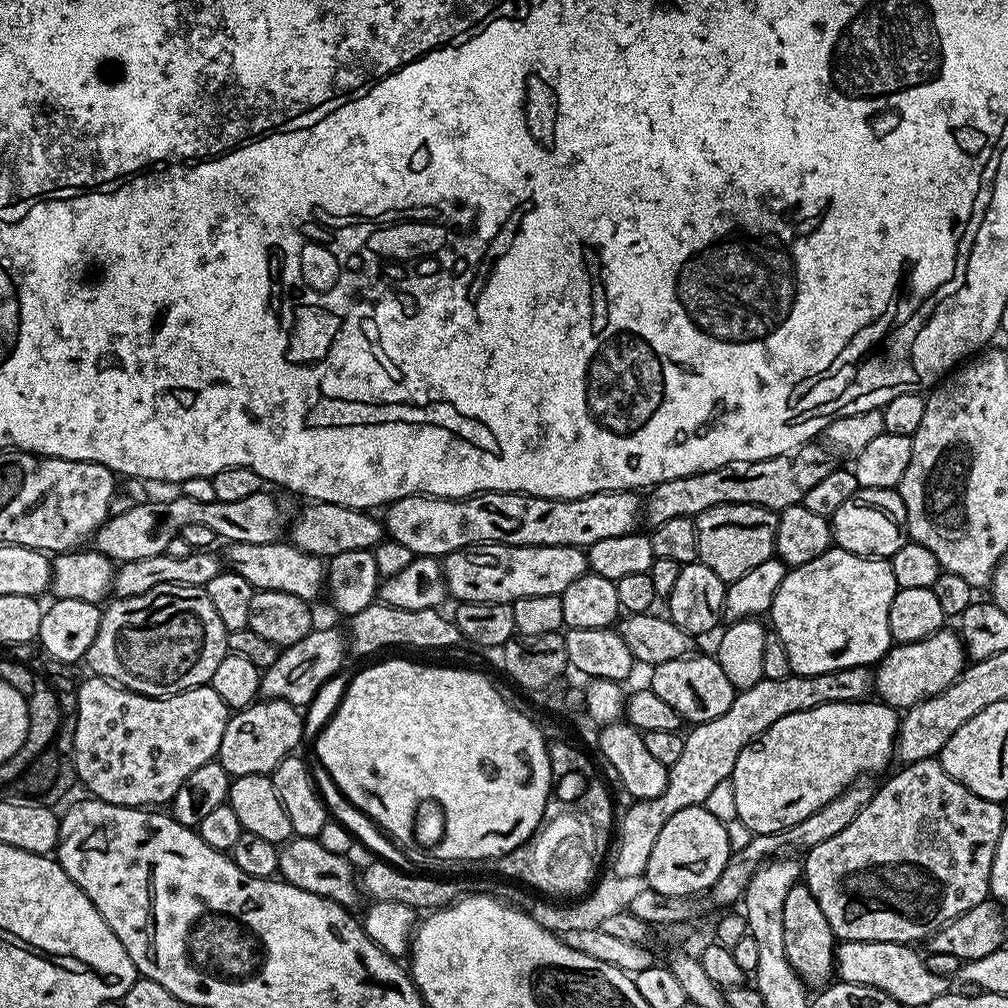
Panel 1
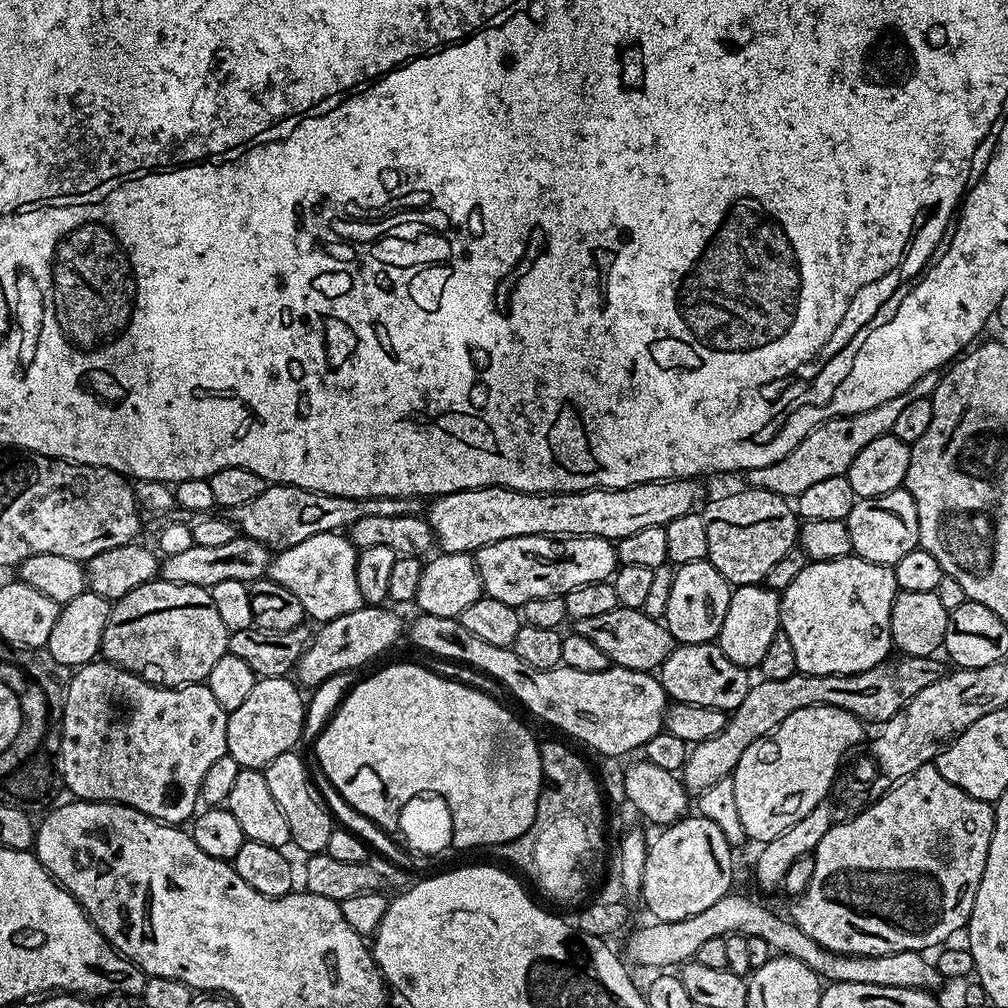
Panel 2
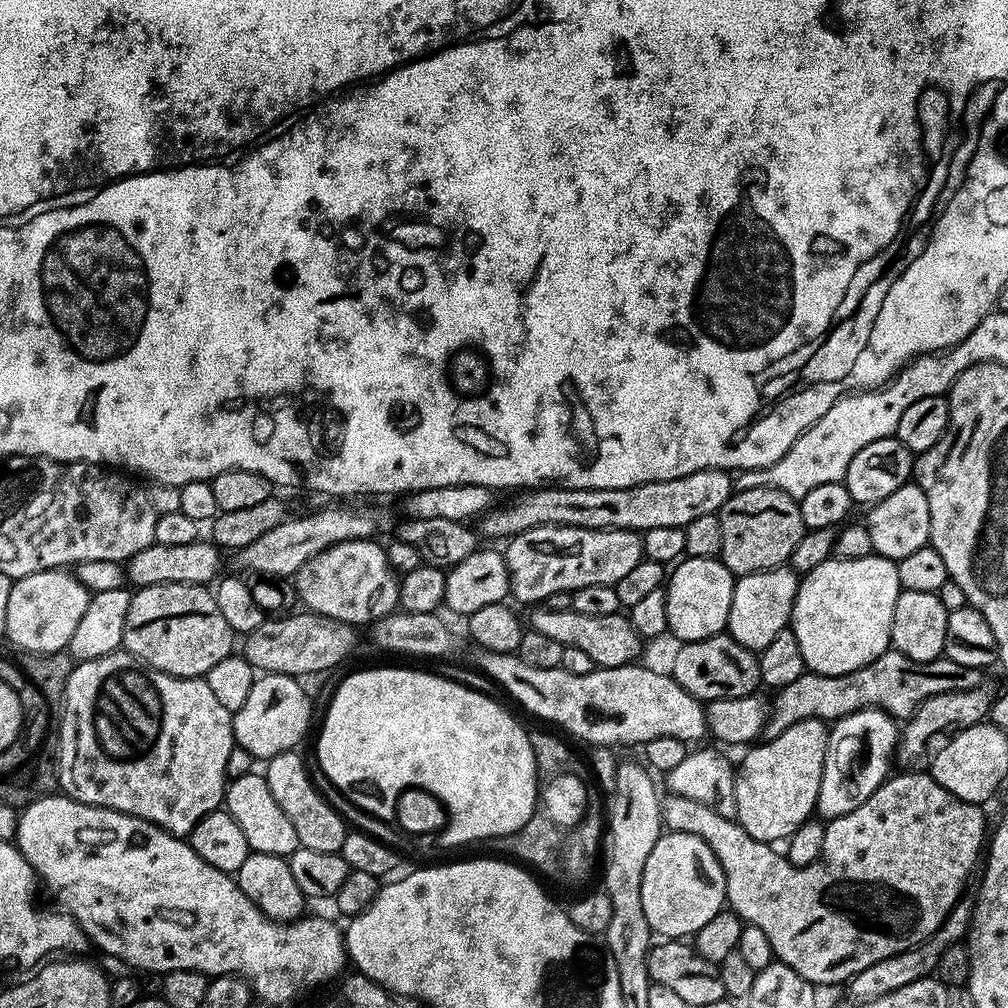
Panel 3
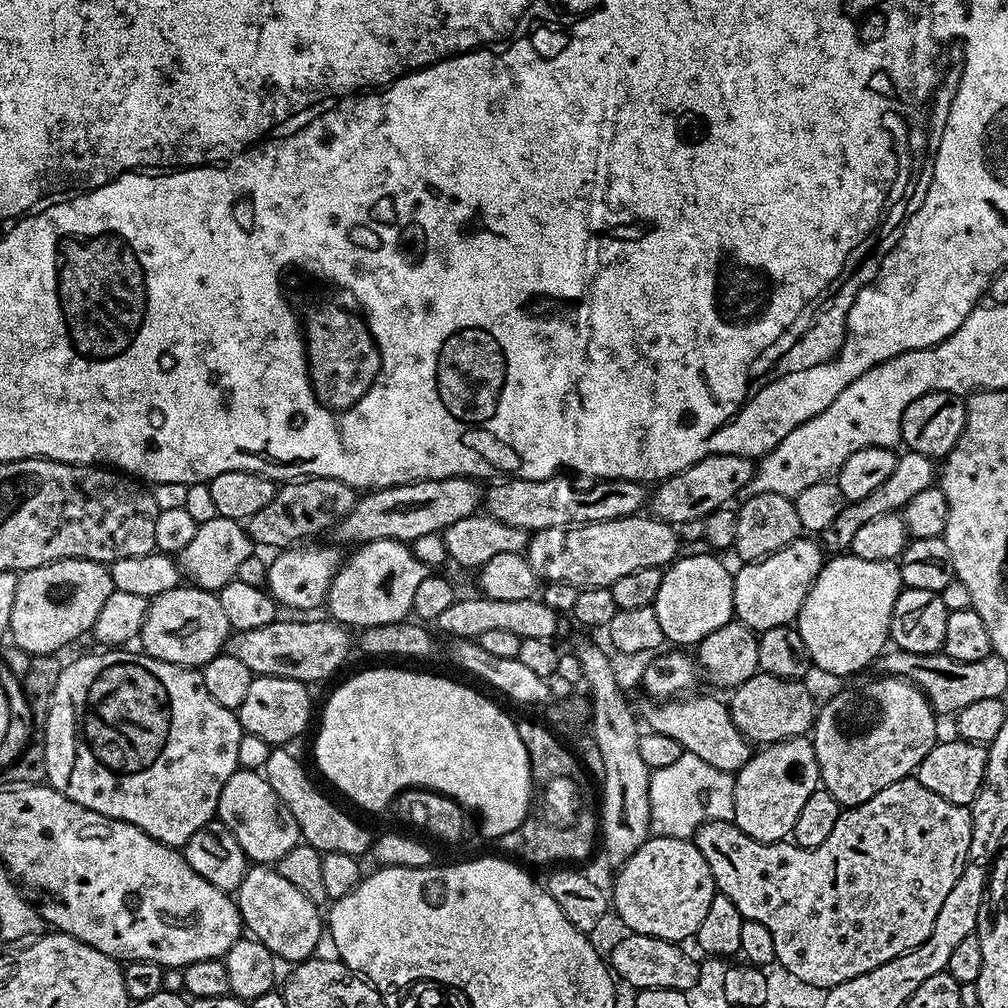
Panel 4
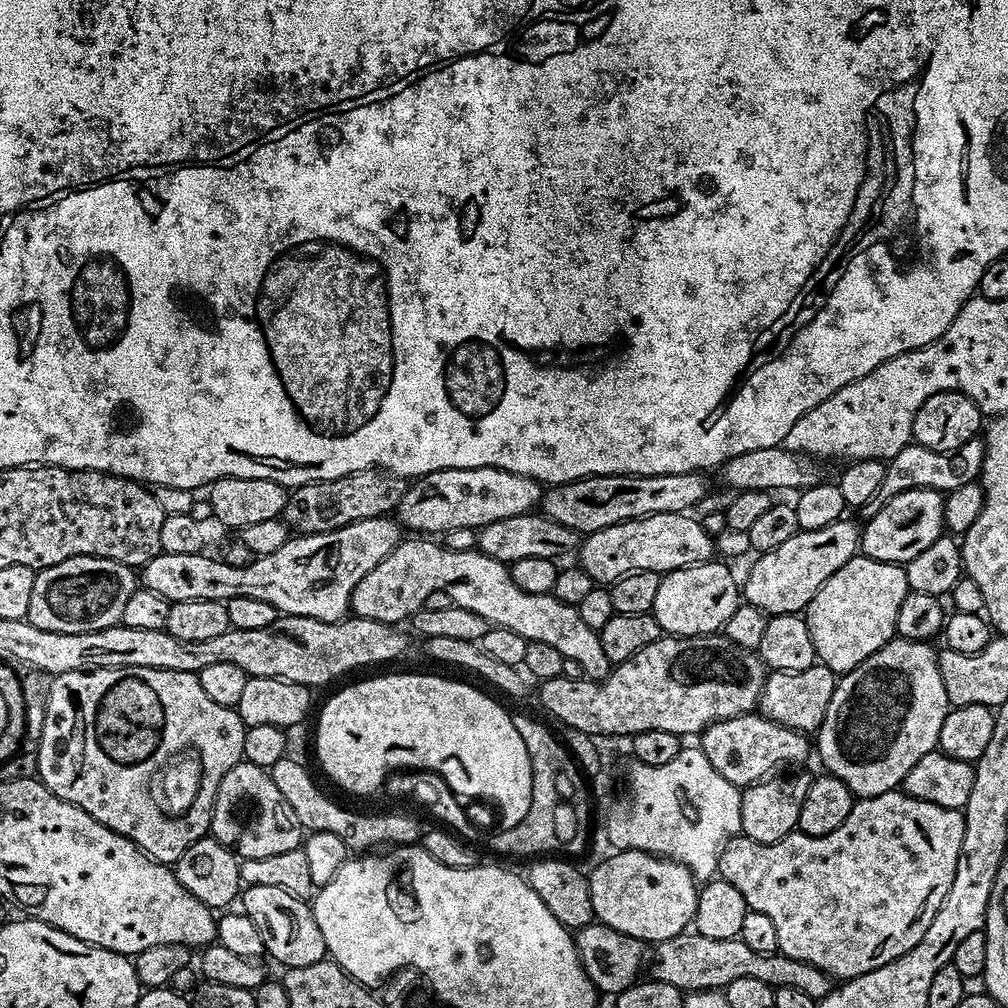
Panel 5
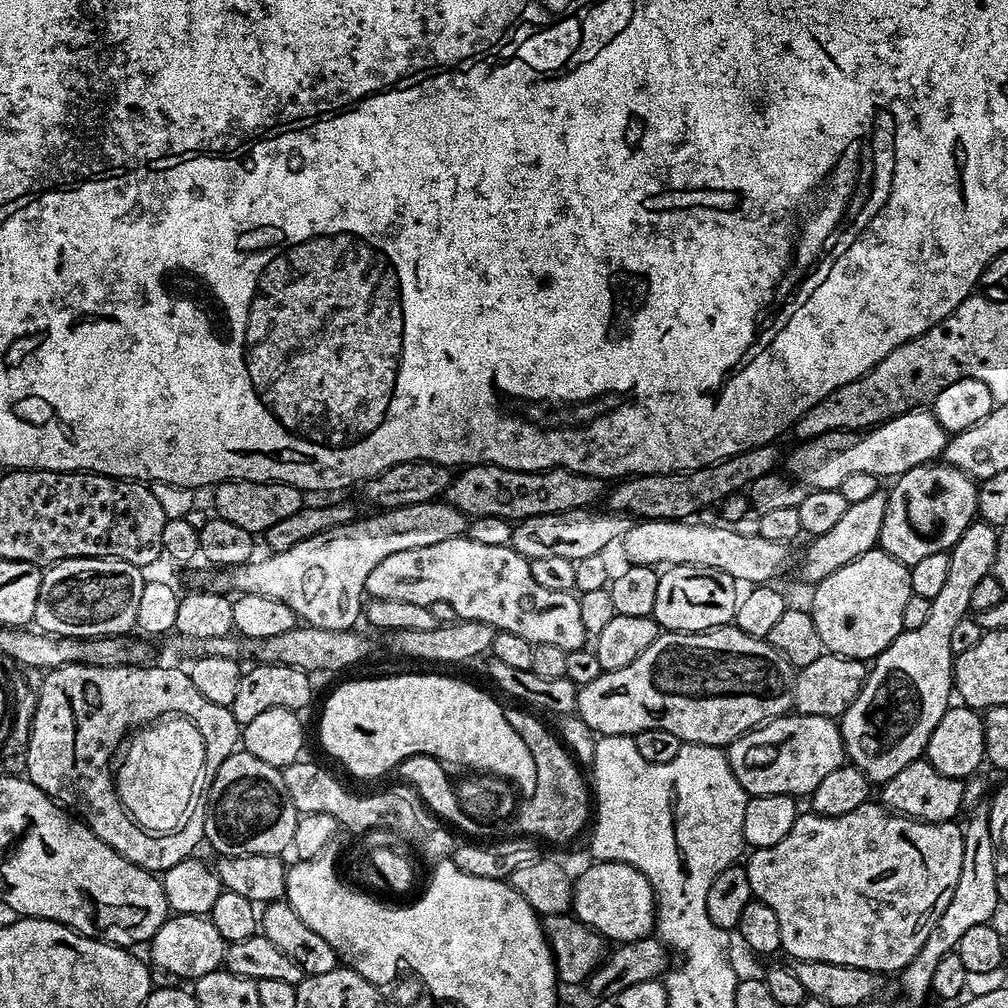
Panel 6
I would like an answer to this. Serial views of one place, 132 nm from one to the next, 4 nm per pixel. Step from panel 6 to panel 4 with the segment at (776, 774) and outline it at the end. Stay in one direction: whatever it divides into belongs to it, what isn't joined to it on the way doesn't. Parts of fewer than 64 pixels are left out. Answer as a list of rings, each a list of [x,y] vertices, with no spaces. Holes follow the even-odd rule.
[[[696,694],[648,702],[652,704],[644,704],[638,708],[639,715],[651,731],[674,738],[684,747],[684,751],[702,758],[702,762],[710,762],[714,770],[739,773],[740,768],[746,766],[746,762],[752,756],[753,745],[745,740],[734,718],[730,718],[727,703],[723,699],[715,700],[712,696],[692,695]]]

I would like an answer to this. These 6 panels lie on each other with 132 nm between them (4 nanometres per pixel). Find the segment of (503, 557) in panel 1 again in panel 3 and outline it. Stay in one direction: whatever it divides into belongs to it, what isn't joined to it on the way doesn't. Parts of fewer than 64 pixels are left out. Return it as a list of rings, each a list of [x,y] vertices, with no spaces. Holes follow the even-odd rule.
[[[565,524],[538,526],[511,537],[503,549],[503,554],[512,583],[511,599],[521,600],[524,604],[532,604],[531,606],[539,605],[546,598],[550,598],[550,594],[573,593],[582,586],[614,586],[618,578],[623,578],[633,566],[638,566],[638,562],[645,559],[641,533],[630,532],[627,528],[571,528]]]

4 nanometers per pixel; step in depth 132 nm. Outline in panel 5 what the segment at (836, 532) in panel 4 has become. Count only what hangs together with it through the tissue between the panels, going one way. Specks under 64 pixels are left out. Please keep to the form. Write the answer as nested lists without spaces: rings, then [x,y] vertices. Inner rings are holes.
[[[980,438],[966,442],[957,452],[939,452],[915,442],[910,443],[902,450],[898,450],[898,454],[894,454],[894,458],[885,463],[882,486],[878,486],[878,494],[874,494],[870,502],[866,502],[858,509],[859,519],[867,522],[870,518],[874,518],[874,514],[878,514],[878,510],[882,510],[882,506],[890,502],[890,498],[906,490],[930,488],[945,494],[958,490],[979,477],[982,465],[984,465],[984,442]]]

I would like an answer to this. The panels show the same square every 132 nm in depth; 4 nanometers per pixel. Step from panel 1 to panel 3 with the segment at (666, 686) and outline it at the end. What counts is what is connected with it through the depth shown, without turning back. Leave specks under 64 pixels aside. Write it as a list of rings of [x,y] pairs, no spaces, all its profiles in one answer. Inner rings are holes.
[[[727,634],[711,636],[705,640],[689,640],[679,645],[672,660],[670,675],[691,696],[701,702],[718,698],[742,698],[751,696],[761,687],[760,662],[757,653],[734,642]]]

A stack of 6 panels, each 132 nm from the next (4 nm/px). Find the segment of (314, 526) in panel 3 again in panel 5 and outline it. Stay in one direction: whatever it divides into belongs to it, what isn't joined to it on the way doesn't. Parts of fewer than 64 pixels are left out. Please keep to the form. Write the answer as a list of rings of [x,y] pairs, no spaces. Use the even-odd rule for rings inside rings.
[[[447,468],[413,479],[394,513],[401,529],[412,534],[443,534],[463,528],[482,529],[490,522],[533,511],[541,503],[539,480],[501,468]]]

